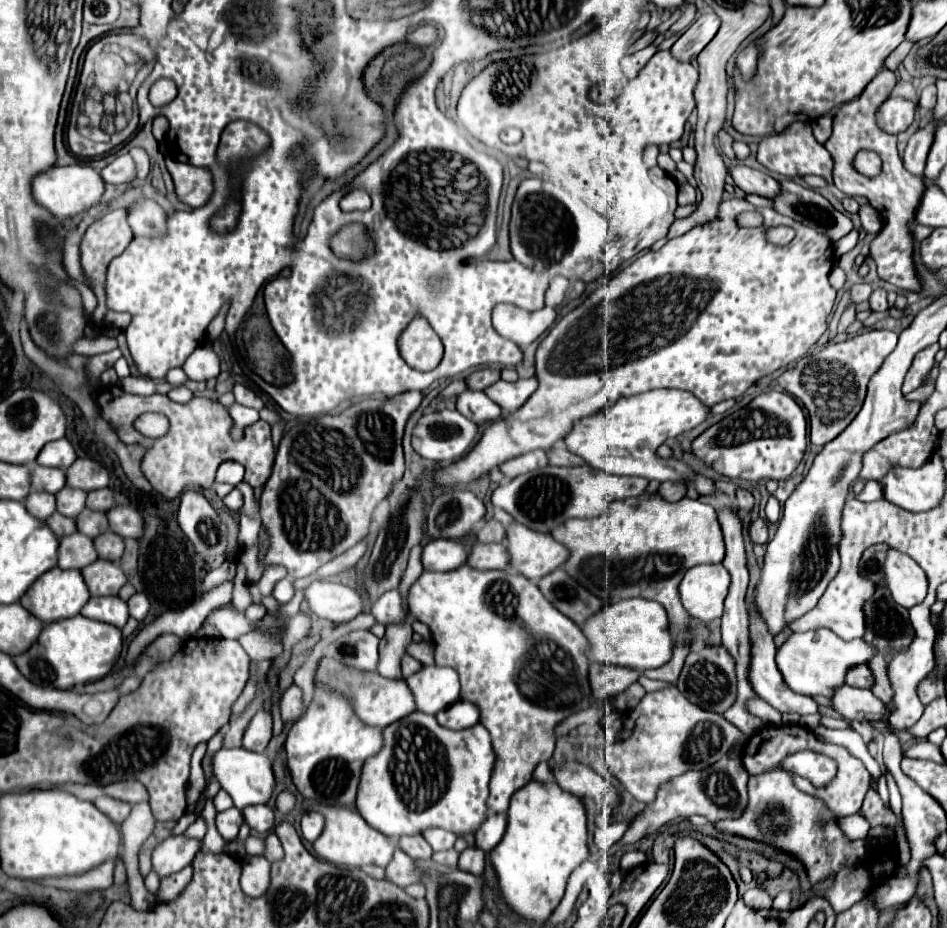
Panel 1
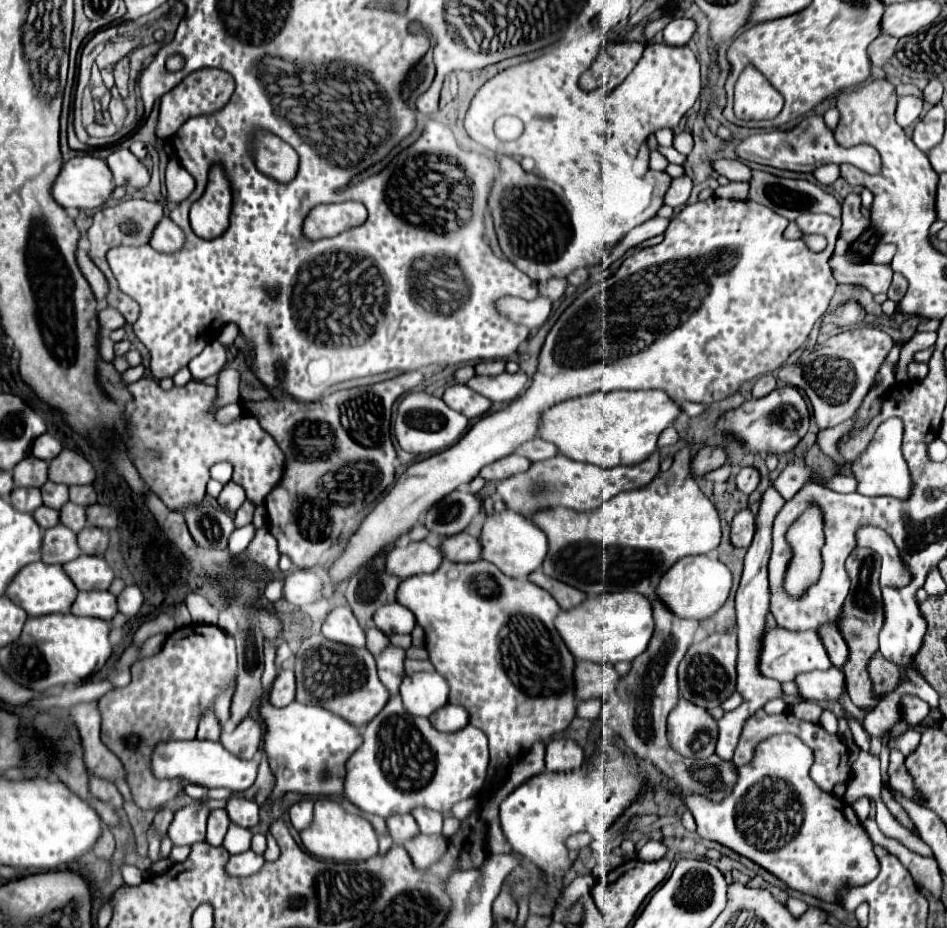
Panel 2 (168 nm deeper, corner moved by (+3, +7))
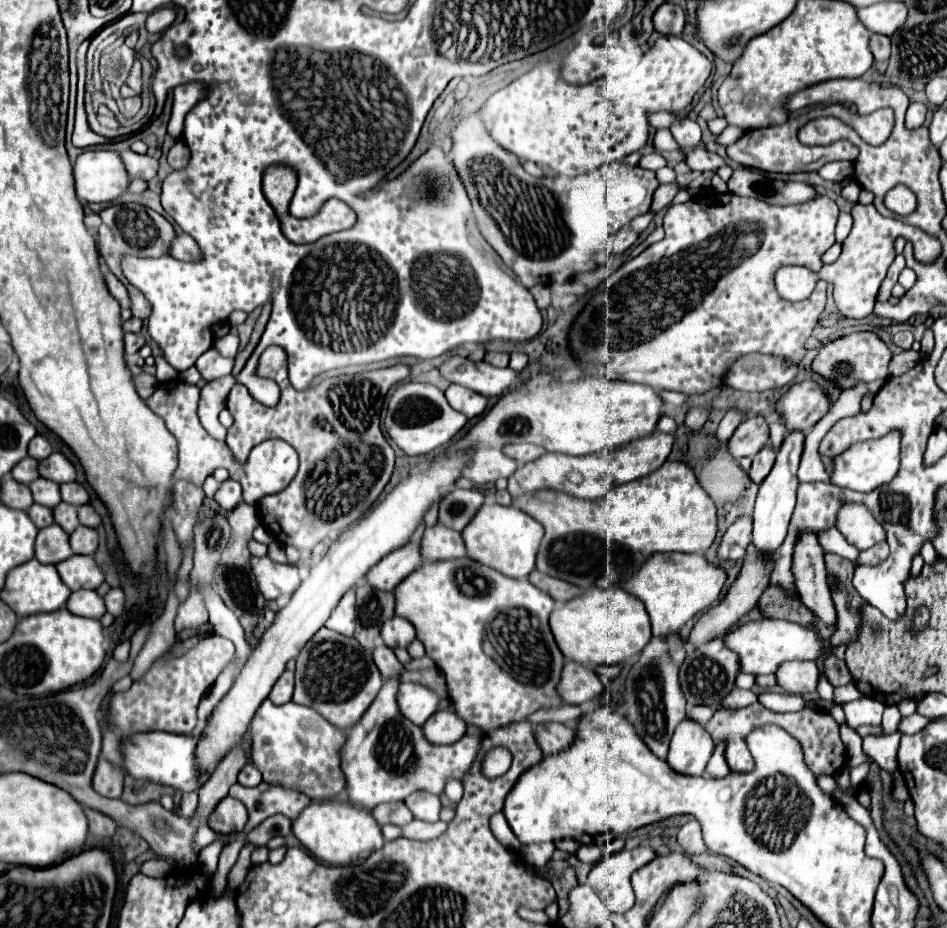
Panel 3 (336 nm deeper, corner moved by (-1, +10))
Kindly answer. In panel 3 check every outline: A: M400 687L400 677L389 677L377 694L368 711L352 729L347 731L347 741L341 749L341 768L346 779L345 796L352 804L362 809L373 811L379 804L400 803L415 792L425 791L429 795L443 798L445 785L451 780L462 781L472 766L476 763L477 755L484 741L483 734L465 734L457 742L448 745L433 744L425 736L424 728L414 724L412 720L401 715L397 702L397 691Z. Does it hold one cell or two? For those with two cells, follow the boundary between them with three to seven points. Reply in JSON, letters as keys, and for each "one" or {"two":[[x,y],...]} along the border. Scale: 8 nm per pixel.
{"A":"one"}

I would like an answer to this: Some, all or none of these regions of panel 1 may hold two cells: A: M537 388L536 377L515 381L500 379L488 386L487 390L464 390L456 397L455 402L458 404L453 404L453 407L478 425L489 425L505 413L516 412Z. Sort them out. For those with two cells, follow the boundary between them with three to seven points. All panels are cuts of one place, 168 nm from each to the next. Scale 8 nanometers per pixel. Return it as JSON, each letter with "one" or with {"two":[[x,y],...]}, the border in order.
{"A":{"two":[[482,391],[494,401],[505,412]]}}

